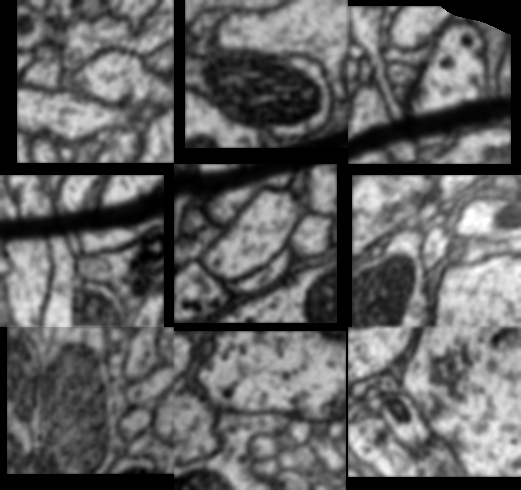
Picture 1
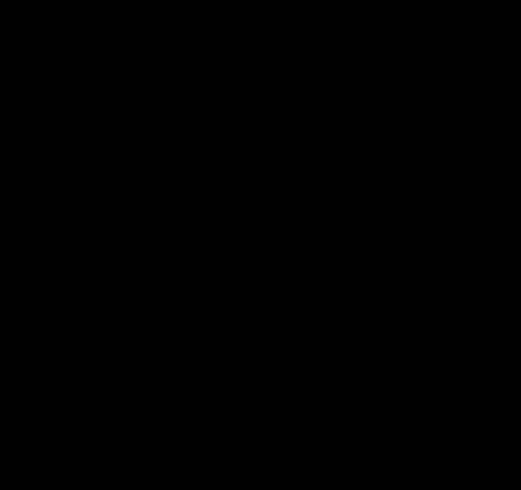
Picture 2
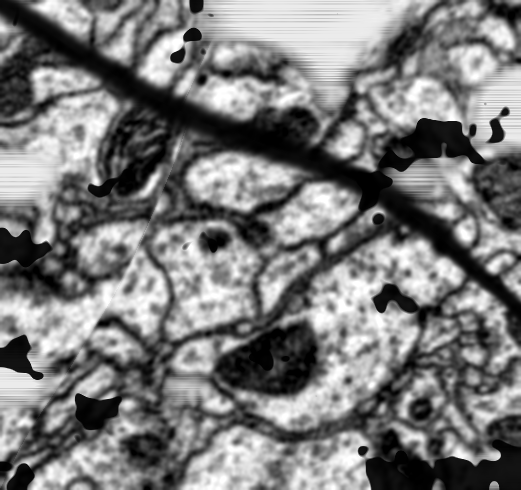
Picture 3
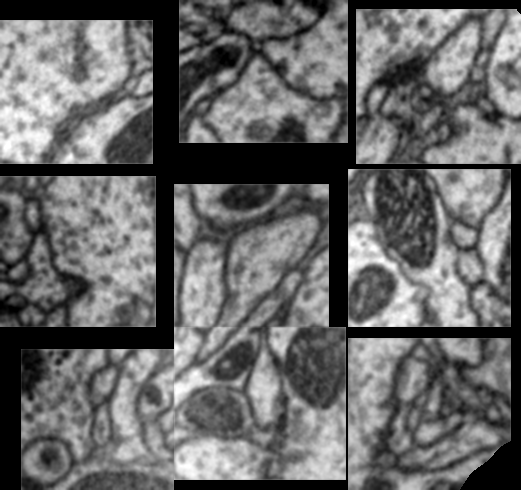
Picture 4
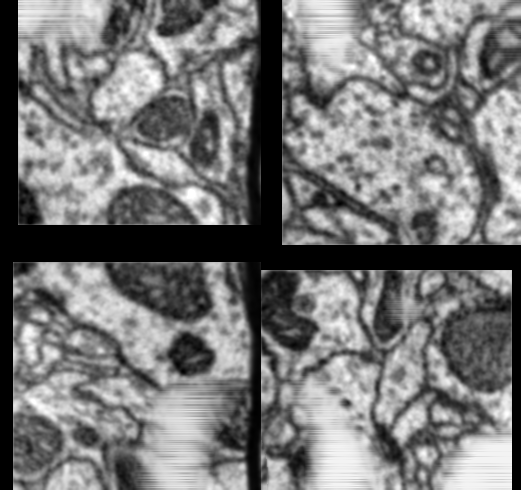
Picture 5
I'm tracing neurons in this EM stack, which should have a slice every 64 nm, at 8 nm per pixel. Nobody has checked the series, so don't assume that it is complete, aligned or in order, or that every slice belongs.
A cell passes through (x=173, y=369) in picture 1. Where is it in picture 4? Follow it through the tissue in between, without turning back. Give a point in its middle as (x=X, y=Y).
(x=154, y=438)

